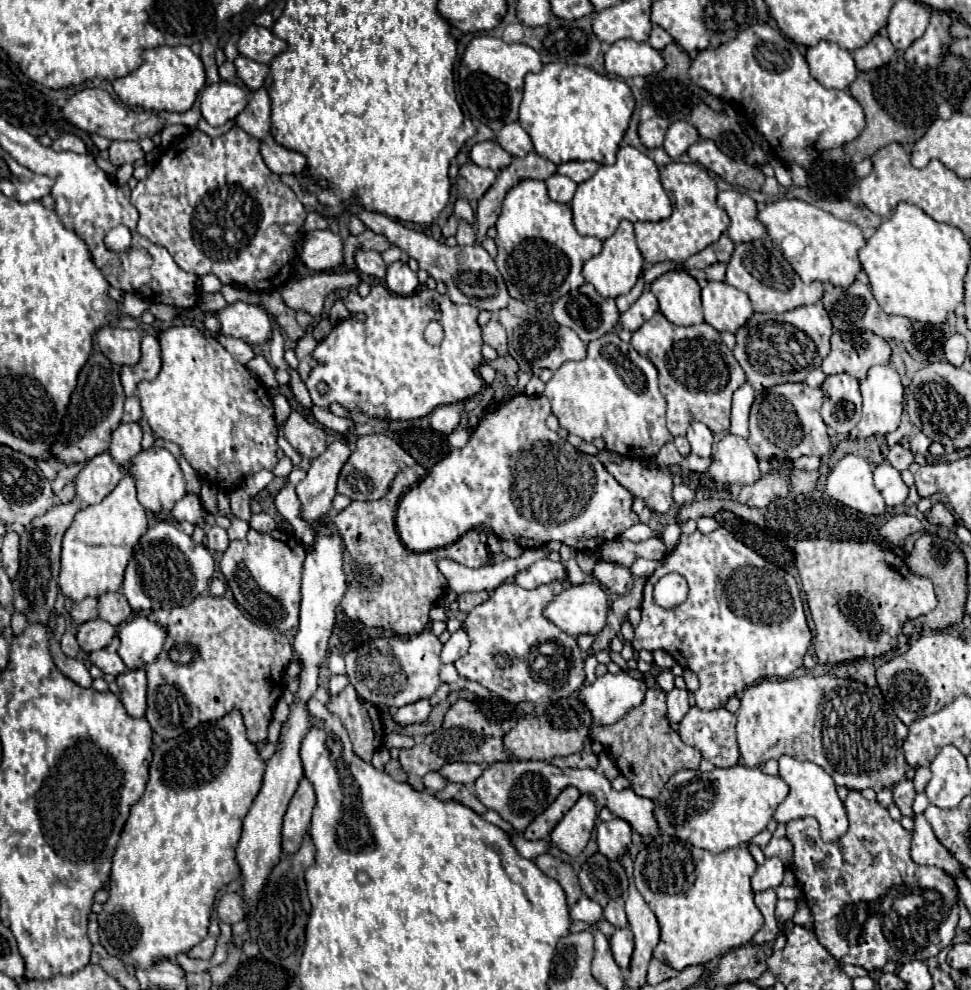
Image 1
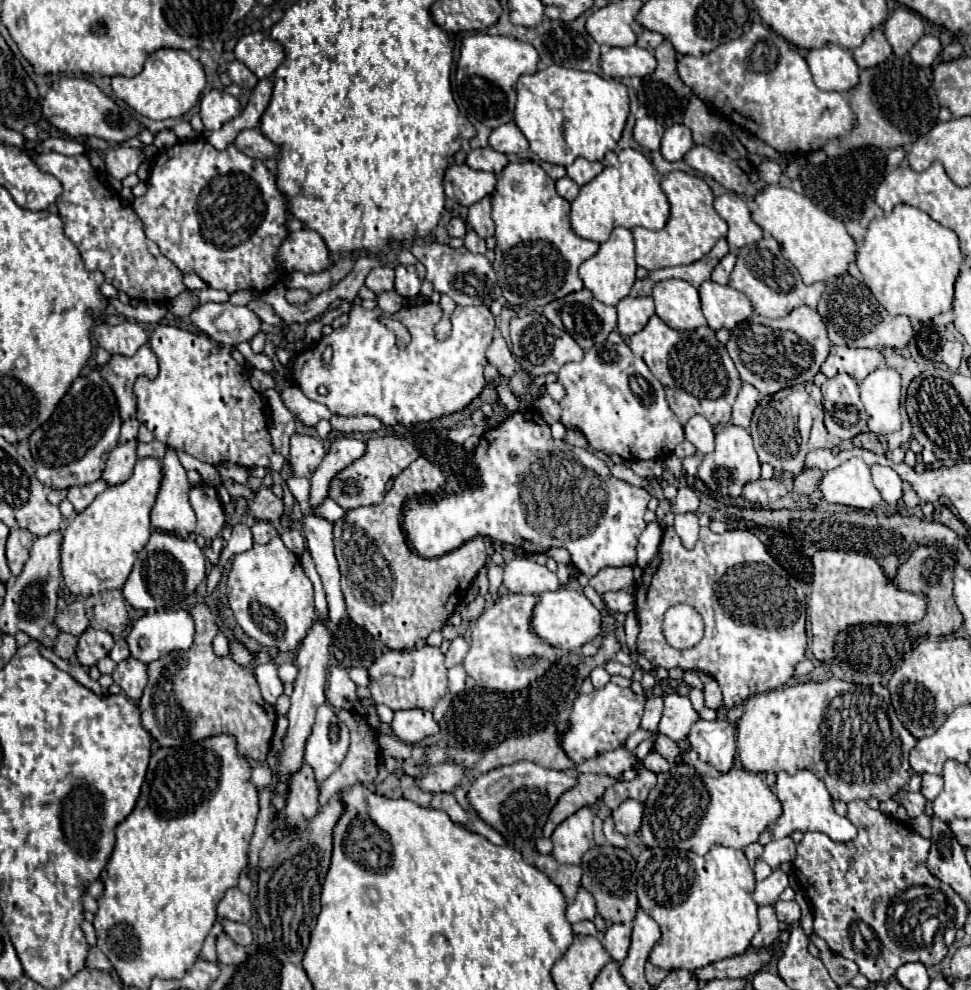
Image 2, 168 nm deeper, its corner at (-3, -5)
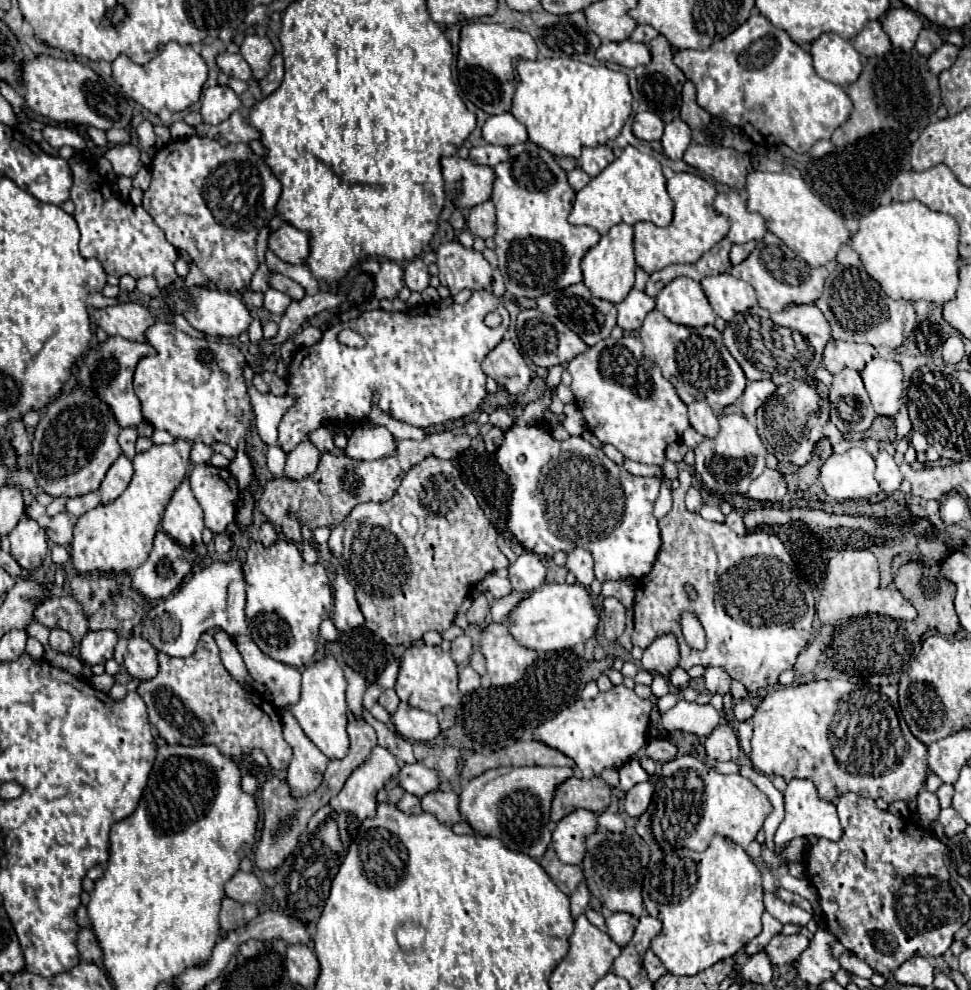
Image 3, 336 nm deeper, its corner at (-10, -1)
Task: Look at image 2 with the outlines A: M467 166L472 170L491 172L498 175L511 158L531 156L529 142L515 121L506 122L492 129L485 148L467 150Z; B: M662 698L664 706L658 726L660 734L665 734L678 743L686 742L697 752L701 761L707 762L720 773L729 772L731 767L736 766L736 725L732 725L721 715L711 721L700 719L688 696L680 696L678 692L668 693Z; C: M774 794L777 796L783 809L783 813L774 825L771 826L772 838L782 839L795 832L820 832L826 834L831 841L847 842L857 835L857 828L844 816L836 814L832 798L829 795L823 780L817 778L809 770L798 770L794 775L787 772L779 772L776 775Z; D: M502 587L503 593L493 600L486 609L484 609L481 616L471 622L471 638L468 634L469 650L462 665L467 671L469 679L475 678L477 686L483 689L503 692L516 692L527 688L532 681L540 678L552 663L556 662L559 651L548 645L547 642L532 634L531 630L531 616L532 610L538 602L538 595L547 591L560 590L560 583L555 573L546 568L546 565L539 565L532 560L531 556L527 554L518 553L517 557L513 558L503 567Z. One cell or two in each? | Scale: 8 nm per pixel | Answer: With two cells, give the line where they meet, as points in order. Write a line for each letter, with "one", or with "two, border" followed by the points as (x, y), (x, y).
A: two, border (487, 145), (496, 151), (505, 153), (510, 158)
B: two, border (700, 719), (688, 731), (686, 742)
C: one
D: two, border (504, 591), (532, 593), (536, 596)

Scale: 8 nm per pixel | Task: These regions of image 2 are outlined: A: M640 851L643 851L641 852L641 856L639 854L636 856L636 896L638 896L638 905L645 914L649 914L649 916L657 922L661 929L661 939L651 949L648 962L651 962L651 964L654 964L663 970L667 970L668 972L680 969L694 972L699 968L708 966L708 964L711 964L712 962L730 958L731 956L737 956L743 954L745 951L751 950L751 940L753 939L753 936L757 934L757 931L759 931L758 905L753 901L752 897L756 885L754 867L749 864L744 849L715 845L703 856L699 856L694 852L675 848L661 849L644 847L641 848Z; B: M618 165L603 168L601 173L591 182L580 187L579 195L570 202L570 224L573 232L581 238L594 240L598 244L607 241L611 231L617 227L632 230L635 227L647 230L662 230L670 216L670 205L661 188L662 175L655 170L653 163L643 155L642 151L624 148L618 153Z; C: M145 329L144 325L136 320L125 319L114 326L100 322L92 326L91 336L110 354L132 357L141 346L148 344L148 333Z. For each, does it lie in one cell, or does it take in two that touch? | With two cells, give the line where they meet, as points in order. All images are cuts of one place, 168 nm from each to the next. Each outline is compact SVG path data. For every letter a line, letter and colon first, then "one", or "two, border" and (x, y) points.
A: one
B: one
C: one

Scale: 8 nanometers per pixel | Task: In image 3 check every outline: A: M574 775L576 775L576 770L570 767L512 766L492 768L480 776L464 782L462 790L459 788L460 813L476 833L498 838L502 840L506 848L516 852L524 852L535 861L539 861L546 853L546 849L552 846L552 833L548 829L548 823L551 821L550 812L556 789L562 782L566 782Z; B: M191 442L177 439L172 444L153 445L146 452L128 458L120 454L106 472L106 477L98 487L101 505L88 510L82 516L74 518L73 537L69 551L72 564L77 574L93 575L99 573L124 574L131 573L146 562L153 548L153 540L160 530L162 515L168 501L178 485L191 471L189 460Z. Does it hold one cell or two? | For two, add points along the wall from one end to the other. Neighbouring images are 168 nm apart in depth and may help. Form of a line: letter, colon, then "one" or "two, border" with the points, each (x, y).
A: one
B: two, border (132, 459), (133, 474), (129, 483), (117, 497), (102, 504)

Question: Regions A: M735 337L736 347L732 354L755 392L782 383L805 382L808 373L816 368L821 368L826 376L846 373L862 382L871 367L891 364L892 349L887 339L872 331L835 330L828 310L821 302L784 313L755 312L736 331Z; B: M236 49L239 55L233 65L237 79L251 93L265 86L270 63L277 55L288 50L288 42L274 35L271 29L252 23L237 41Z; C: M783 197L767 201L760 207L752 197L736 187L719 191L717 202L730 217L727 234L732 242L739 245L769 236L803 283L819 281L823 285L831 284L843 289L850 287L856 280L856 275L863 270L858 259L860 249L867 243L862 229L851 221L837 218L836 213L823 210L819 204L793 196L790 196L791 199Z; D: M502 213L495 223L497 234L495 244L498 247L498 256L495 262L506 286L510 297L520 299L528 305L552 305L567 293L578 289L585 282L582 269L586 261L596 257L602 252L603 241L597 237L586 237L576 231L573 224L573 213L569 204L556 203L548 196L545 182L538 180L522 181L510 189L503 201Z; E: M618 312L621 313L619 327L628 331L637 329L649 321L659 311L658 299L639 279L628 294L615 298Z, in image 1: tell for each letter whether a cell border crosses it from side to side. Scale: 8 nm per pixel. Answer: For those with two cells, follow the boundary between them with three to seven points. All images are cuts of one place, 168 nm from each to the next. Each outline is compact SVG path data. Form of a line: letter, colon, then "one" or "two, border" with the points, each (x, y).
A: two, border (834, 329), (829, 338), (829, 351), (821, 361), (821, 367)
B: two, border (239, 55), (242, 54), (268, 65)
C: two, border (760, 207), (757, 218), (764, 225), (767, 235)
D: one
E: two, border (646, 287), (634, 301), (621, 314)

